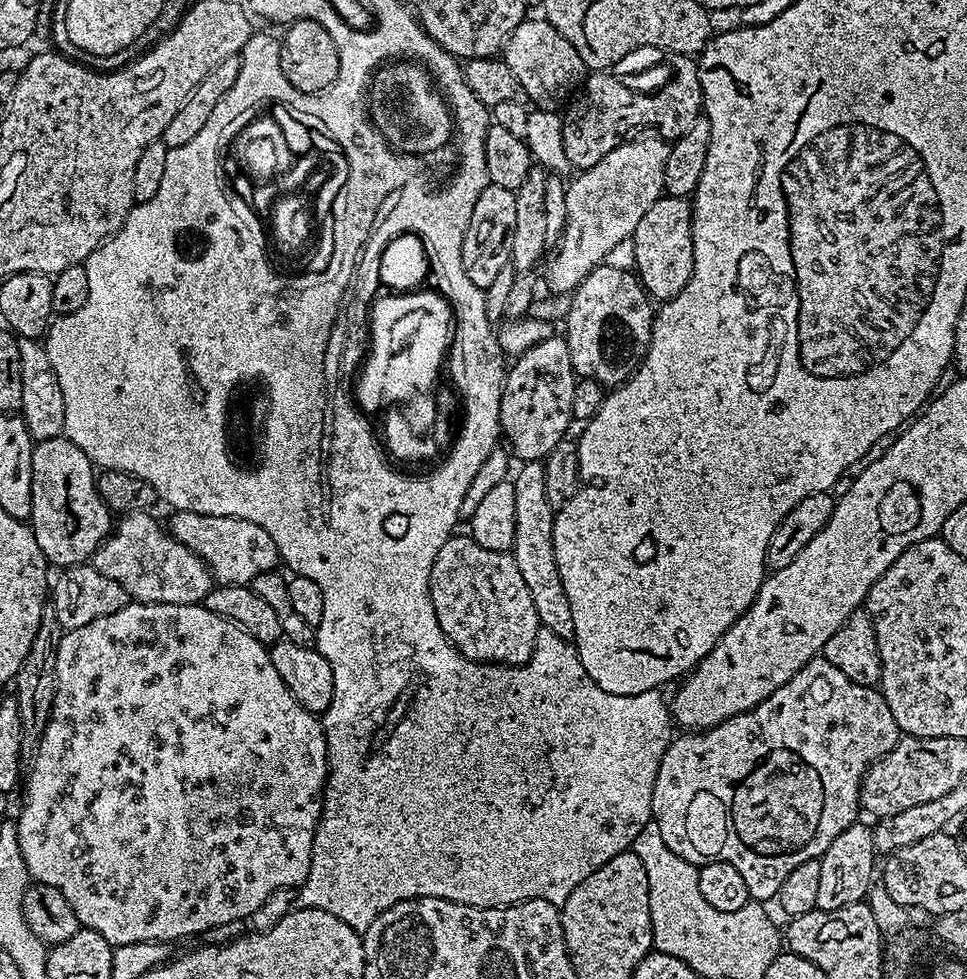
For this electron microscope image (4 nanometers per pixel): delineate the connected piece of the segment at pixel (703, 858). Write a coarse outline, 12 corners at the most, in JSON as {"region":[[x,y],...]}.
{"region":[[817,658],[680,735],[651,821],[753,901],[854,823],[902,733]]}

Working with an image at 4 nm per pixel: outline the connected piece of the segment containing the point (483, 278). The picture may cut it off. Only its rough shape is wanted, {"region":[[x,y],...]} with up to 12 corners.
{"region":[[484,185],[462,270],[488,288],[510,263],[516,193]]}

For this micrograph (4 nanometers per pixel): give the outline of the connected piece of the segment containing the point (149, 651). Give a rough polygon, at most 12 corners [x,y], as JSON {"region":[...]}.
{"region":[[56,640],[16,841],[113,946],[304,883],[324,725],[265,645]]}

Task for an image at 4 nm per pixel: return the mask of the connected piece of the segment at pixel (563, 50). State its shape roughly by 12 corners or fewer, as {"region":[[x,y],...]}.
{"region":[[526,18],[502,58],[537,109],[587,75],[548,20]]}

